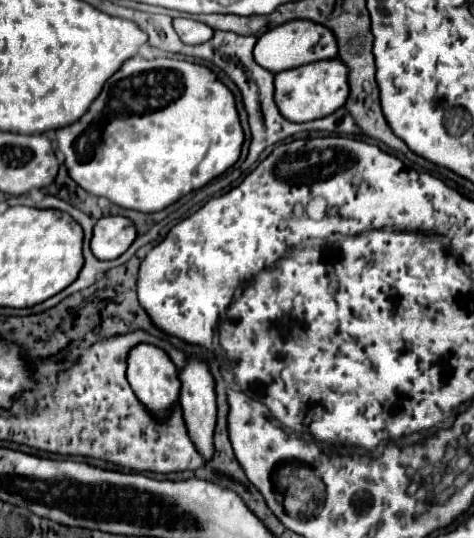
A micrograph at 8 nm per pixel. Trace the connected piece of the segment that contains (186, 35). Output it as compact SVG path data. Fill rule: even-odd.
M175 18L173 28L177 30L181 42L185 42L185 44L201 44L213 36L213 30L209 26L189 20L189 18Z

